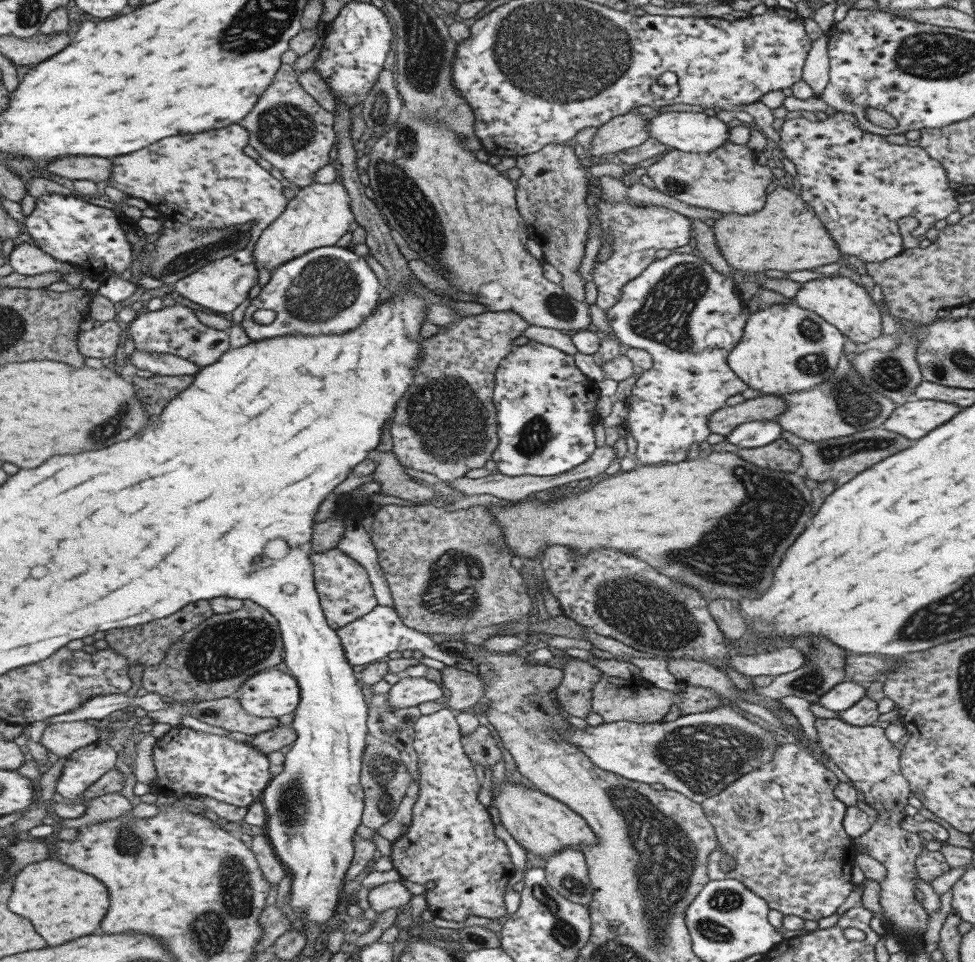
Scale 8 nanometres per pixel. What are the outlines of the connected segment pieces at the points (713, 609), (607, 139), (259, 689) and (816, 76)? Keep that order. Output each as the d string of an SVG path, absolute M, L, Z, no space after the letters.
M715 598L707 604L707 608L725 640L737 642L739 637L745 634L745 622L741 620L741 614L737 612L737 606L731 600Z
M629 112L610 118L596 128L588 154L601 156L640 145L648 139L644 129L644 122L647 119L641 113Z
M267 669L253 673L236 690L245 713L258 718L291 715L299 704L299 686L288 674Z
M827 31L812 41L801 73L801 81L808 84L817 96L821 94L825 85L828 84L827 43Z

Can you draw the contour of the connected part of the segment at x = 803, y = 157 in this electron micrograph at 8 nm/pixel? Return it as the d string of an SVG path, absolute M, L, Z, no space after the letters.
M836 111L835 114L827 115L824 120L807 120L803 117L792 118L783 122L778 132L778 148L785 158L791 161L794 166L797 182L801 188L799 193L800 199L813 210L813 213L817 215L817 219L821 221L821 227L829 233L832 242L836 244L839 253L844 257L853 256L859 259L863 263L880 262L885 259L891 259L893 256L899 255L904 247L901 245L901 236L898 232L897 220L903 217L913 217L917 221L917 227L911 232L912 237L924 235L929 229L931 229L935 222L945 219L949 214L957 212L957 200L956 193L949 188L948 178L946 176L945 169L942 164L931 158L921 147L908 146L905 144L896 145L890 144L885 141L885 137L877 134L871 134L858 128L855 116L848 112Z

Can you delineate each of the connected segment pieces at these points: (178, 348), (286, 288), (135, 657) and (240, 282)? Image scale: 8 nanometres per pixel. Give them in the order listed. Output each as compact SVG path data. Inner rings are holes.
M172 305L163 310L147 311L138 316L126 329L134 342L136 350L169 353L189 360L198 367L205 367L222 356L230 348L227 331L213 330L203 326L191 309L183 305Z
M323 246L313 249L297 258L287 261L287 263L273 269L269 280L260 288L259 294L250 300L245 308L241 320L241 329L251 341L261 341L265 339L275 339L275 337L285 337L285 335L343 335L347 331L357 329L367 316L369 316L378 304L379 282L375 274L370 270L362 257L356 256L349 248L333 246ZM255 310L273 310L275 317L271 324L260 326L251 319L251 314Z
M197 601L189 603L184 609L176 612L175 615L165 617L164 619L152 620L151 622L137 625L132 628L116 628L108 630L105 634L105 639L109 642L109 646L125 655L130 660L130 665L138 662L149 666L159 665L165 658L166 652L187 632L193 627L196 627L200 622L209 618L213 614L208 601Z
M254 243L247 244L247 248L237 250L237 252L229 254L221 260L207 262L203 268L188 274L183 280L174 284L174 289L187 300L227 317L232 310L235 310L247 298L247 292L256 284L258 272L255 268L253 255L251 255L251 252L253 252L252 245Z

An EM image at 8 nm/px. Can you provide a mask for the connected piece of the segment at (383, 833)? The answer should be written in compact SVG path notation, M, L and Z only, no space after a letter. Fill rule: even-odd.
M411 778L409 784L407 784L407 790L405 790L405 796L401 798L393 818L376 829L377 835L386 839L389 843L394 843L395 839L401 837L410 825L411 809L417 797L418 783L417 780L412 780Z

